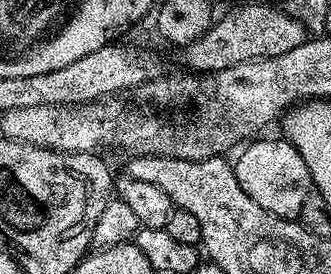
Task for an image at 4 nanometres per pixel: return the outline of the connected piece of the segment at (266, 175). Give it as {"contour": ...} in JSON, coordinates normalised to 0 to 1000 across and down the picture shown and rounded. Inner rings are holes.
{"contour":[[[798,504],[764,507],[722,544],[725,573],[707,584],[719,679],[731,679],[731,693],[743,693],[743,708],[755,708],[755,723],[767,723],[767,737],[779,737],[779,752],[792,752],[792,766],[816,766],[816,781],[849,788],[855,803],[891,807],[906,785],[912,748],[924,741],[924,723],[949,693],[937,620],[924,620],[924,591],[912,591],[912,562],[900,562],[900,547],[870,511],[855,504],[785,507]]]}

